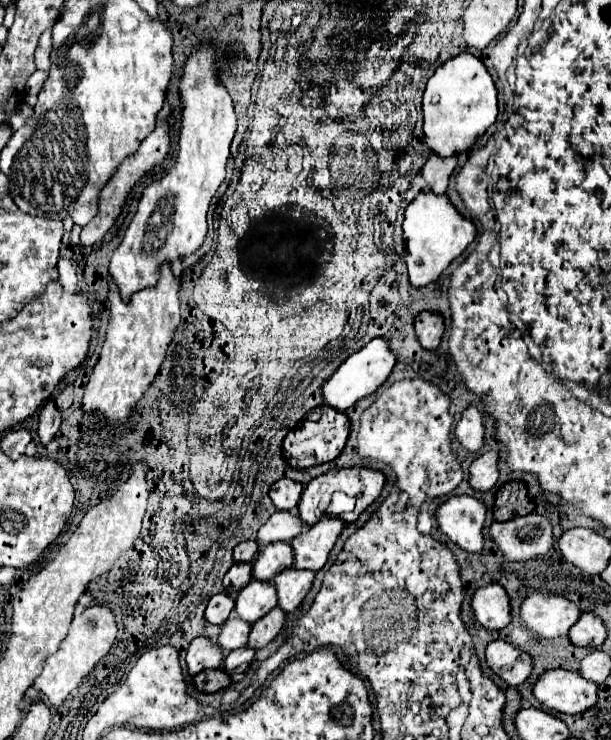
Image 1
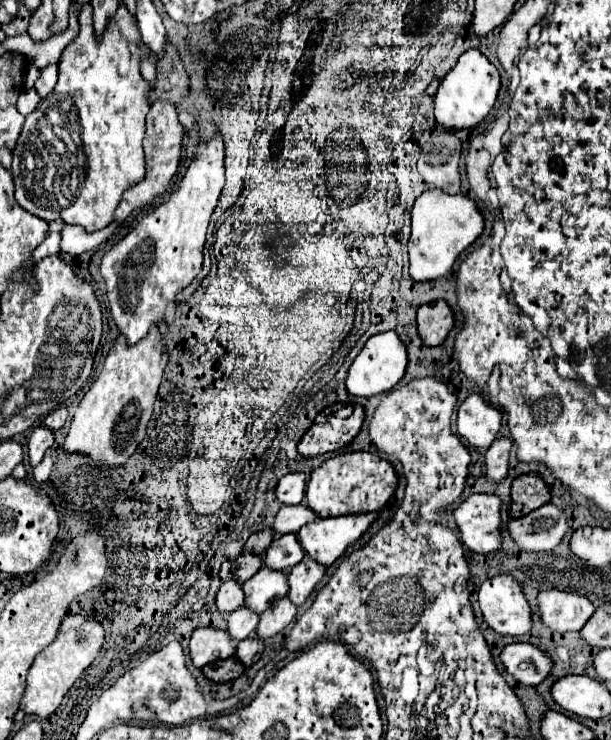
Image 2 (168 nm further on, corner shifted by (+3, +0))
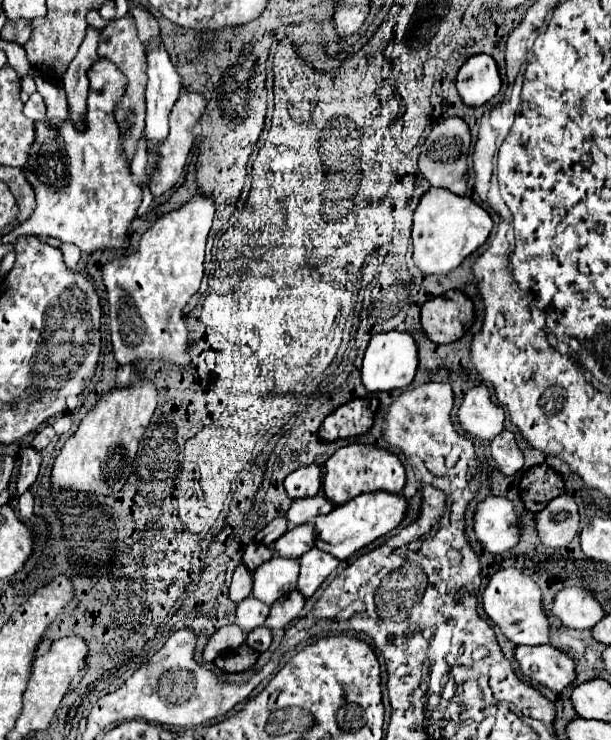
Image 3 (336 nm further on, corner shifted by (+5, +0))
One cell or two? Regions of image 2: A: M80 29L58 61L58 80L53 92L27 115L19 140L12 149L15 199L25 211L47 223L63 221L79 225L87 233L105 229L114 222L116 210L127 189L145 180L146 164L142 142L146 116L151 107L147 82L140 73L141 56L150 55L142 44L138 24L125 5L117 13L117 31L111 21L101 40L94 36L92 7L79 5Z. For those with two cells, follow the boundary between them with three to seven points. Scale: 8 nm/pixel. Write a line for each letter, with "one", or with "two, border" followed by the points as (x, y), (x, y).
A: one

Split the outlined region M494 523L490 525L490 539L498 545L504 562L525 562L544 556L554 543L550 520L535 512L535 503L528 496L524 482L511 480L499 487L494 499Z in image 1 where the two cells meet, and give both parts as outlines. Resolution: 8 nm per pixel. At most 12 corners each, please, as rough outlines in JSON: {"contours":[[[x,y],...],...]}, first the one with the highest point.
{"contours":[[[524,482],[499,487],[492,513],[498,522],[535,512]],[[539,513],[493,522],[504,562],[532,560],[554,546]]]}

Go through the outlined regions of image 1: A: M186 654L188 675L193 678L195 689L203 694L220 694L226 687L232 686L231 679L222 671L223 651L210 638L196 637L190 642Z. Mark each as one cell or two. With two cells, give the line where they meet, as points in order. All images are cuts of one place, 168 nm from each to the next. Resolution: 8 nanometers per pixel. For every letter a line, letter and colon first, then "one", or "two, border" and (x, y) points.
A: two, border (220, 668), (198, 672), (193, 678)

